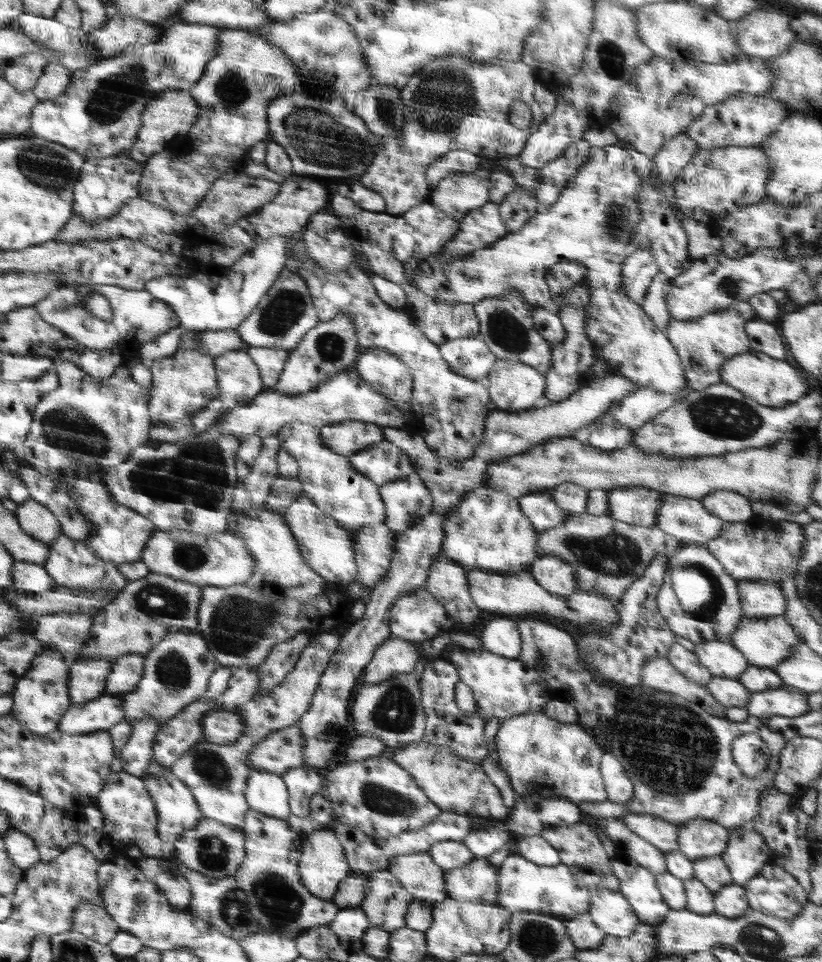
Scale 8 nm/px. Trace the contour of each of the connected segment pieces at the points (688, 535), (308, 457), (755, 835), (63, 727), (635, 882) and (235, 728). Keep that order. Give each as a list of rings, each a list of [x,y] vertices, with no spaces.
[[[664,493],[656,527],[686,544],[706,544],[720,536],[724,524],[730,524],[708,512],[693,498]]]
[[[297,422],[285,426],[277,435],[280,447],[298,463],[297,478],[304,494],[311,498],[322,512],[337,520],[342,528],[352,534],[370,524],[383,524],[386,511],[379,486],[352,468],[350,458],[330,451],[327,445],[322,443],[320,430],[322,428]]]
[[[747,825],[729,829],[727,847],[721,854],[732,883],[744,886],[768,863],[769,850],[764,837]]]
[[[106,692],[86,704],[74,704],[60,720],[58,729],[64,734],[107,731],[124,720],[122,703],[122,692]]]
[[[622,850],[609,858],[609,864],[620,881],[620,894],[632,906],[639,923],[653,926],[662,923],[671,909],[658,889],[656,875],[640,867]]]
[[[214,711],[203,716],[203,738],[214,744],[236,743],[246,728],[246,720],[238,712]]]

